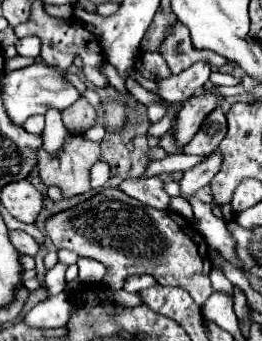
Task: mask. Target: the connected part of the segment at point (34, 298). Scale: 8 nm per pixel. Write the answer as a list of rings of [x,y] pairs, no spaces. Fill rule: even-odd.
[[[38,288],[35,291],[31,292],[20,313],[19,319],[22,320],[24,316],[27,314],[27,312],[29,312],[35,305],[44,301],[47,298],[48,298],[48,294],[45,288]]]

